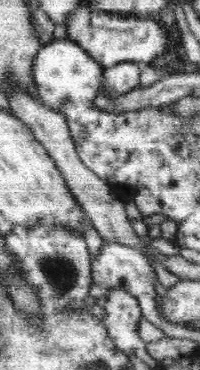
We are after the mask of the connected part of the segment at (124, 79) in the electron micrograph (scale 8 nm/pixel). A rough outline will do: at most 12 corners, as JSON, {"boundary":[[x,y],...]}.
{"boundary":[[121,63],[104,69],[109,98],[140,86],[140,66]]}

